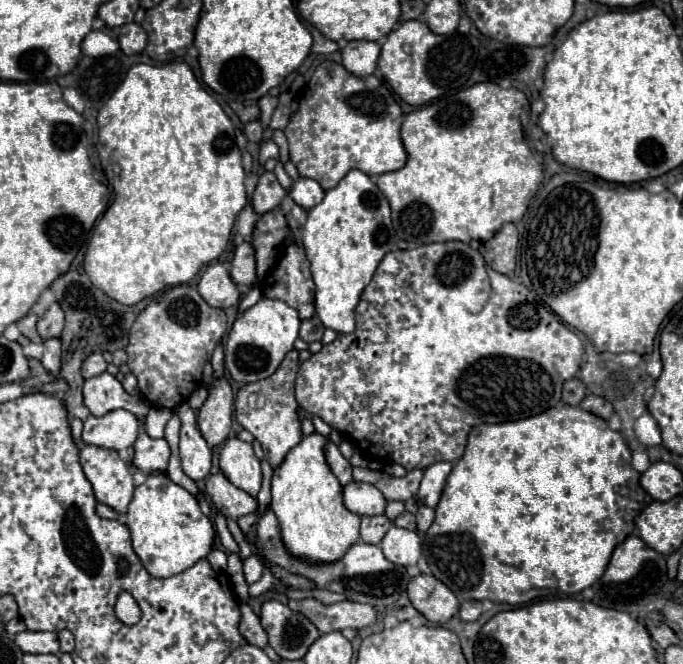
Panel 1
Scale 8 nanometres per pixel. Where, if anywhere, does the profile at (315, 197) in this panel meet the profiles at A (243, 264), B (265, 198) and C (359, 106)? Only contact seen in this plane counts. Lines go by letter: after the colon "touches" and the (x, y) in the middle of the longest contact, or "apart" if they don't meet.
A: apart
B: touches (280, 183)
C: touches (315, 180)

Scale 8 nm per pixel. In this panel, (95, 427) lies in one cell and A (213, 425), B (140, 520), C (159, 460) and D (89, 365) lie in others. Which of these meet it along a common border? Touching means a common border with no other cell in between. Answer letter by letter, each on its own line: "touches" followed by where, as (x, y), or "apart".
A: apart
B: apart
C: touches (137, 438)
D: apart

